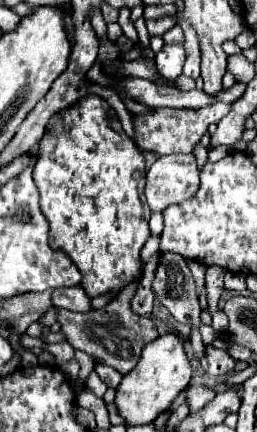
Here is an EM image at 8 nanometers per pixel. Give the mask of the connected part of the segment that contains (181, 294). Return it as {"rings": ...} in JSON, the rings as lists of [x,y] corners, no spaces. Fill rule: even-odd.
{"rings":[[[160,251],[152,291],[180,323],[188,323],[190,327],[200,325],[200,305],[194,277],[182,255]]]}

